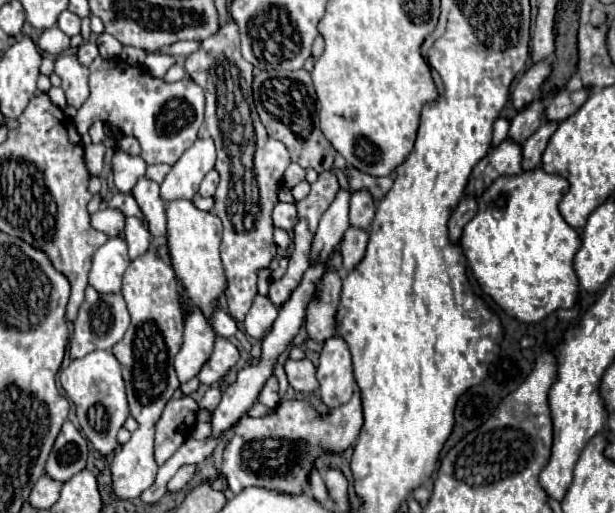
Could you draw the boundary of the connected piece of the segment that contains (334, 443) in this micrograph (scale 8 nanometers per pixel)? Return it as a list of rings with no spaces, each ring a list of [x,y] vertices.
[[[359,390],[353,392],[347,404],[329,410],[329,414],[319,414],[317,408],[305,400],[283,400],[275,414],[263,418],[243,416],[239,420],[225,448],[221,476],[225,476],[233,494],[249,486],[261,486],[281,494],[305,494],[315,460],[329,452],[343,454],[359,436],[361,426],[363,408]]]

